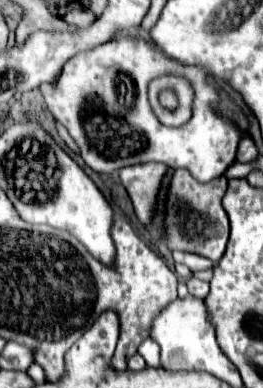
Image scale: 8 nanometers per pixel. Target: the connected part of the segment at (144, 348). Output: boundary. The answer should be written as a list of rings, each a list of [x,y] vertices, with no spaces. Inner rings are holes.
[[[147,338],[147,340],[139,346],[139,354],[145,358],[147,366],[159,368],[159,346],[157,346],[151,338]]]

